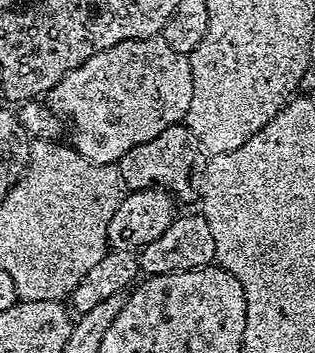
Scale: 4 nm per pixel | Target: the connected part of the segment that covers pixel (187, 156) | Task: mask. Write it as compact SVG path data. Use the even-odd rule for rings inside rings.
M179 123L160 131L156 139L148 139L148 143L140 143L138 147L132 147L126 155L117 163L118 178L122 180L127 190L135 189L165 189L167 193L175 198L190 201L199 196L202 187L202 172L206 170L207 154L202 152L202 145L194 138L190 128L185 123Z

